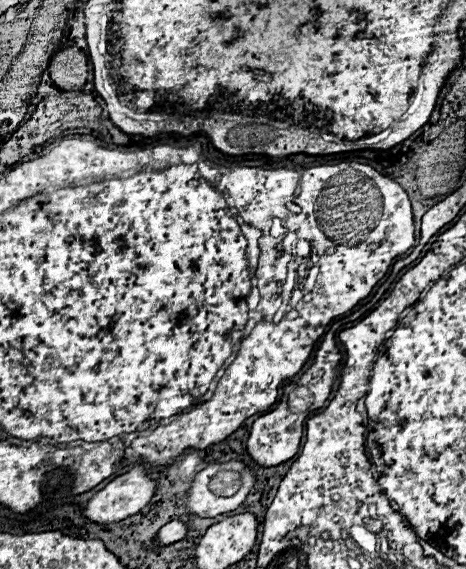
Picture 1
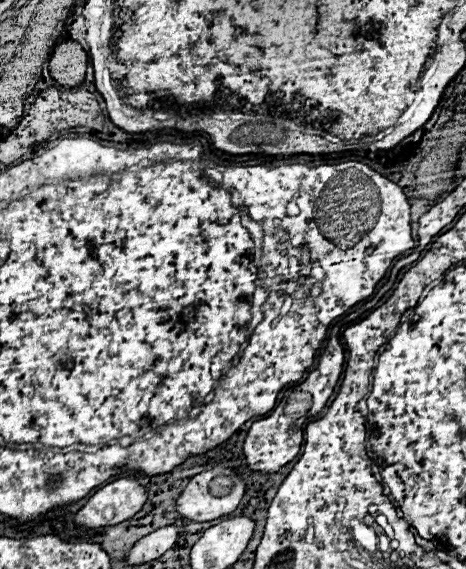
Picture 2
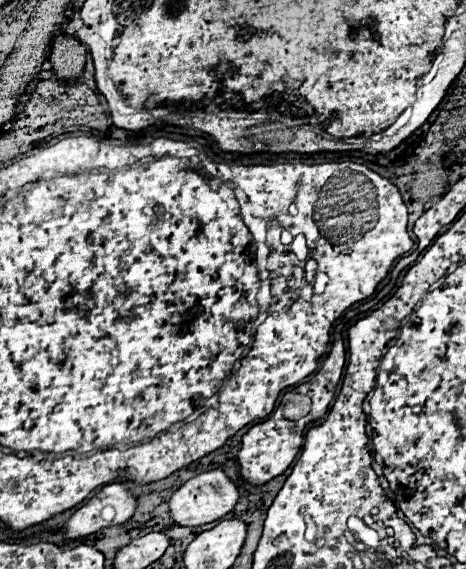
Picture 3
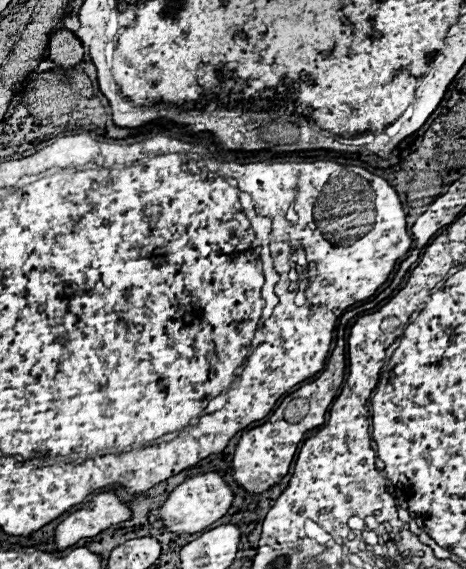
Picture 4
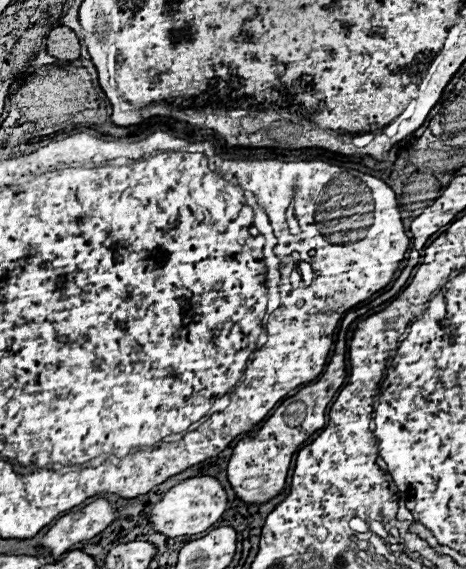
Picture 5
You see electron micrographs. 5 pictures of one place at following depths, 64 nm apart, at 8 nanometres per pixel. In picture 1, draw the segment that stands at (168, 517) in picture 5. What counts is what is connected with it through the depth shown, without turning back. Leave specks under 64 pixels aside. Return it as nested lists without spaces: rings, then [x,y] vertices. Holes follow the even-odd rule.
[[[226,462],[226,464],[212,464],[208,468],[204,468],[202,472],[196,474],[190,490],[188,490],[188,498],[186,498],[186,510],[190,514],[196,514],[200,518],[214,518],[226,512],[236,510],[244,498],[248,496],[248,492],[254,486],[254,472],[248,470],[248,466],[244,466],[242,462]],[[220,470],[238,470],[242,474],[242,486],[234,496],[222,498],[222,496],[214,496],[208,490],[210,478],[220,472]]]

